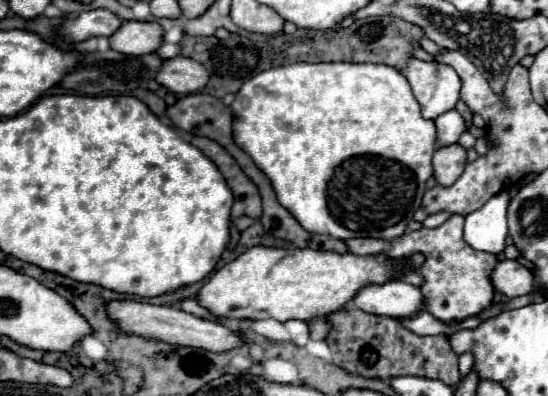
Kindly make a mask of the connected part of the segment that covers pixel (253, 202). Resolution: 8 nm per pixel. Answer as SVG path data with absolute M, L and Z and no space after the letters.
M194 136L192 144L196 148L200 148L222 172L222 176L226 178L228 186L234 192L234 208L232 208L232 218L240 218L240 216L252 216L252 218L260 218L262 214L262 198L258 194L256 184L240 170L240 166L236 164L236 160L214 140L204 138L204 136Z

